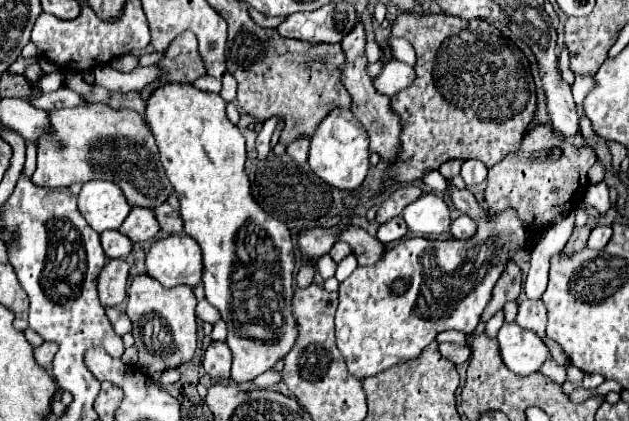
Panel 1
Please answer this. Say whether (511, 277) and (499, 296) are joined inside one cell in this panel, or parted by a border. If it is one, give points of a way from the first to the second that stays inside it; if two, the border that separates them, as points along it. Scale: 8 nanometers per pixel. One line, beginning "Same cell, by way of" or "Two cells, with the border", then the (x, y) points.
Same cell, by way of (502, 287)

